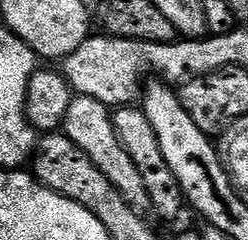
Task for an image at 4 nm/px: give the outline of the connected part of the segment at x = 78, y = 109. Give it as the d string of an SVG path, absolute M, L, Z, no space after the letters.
M75 96L63 119L61 131L95 163L97 170L101 170L101 174L105 174L105 178L109 178L109 182L113 182L113 186L119 191L121 198L125 198L125 202L129 202L131 208L150 209L151 203L149 194L145 190L145 181L141 179L137 166L133 166L133 158L129 158L125 146L121 146L121 142L117 138L117 130L111 121L112 115L112 109L97 102L97 98Z

